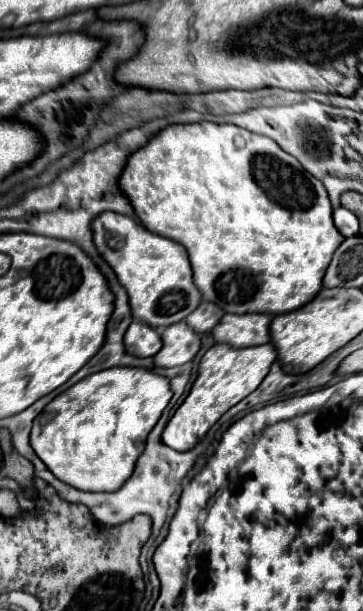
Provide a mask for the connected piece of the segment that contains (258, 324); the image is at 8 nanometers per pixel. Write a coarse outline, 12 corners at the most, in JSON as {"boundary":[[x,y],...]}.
{"boundary":[[225,314],[215,342],[233,348],[271,340],[269,314]]}

